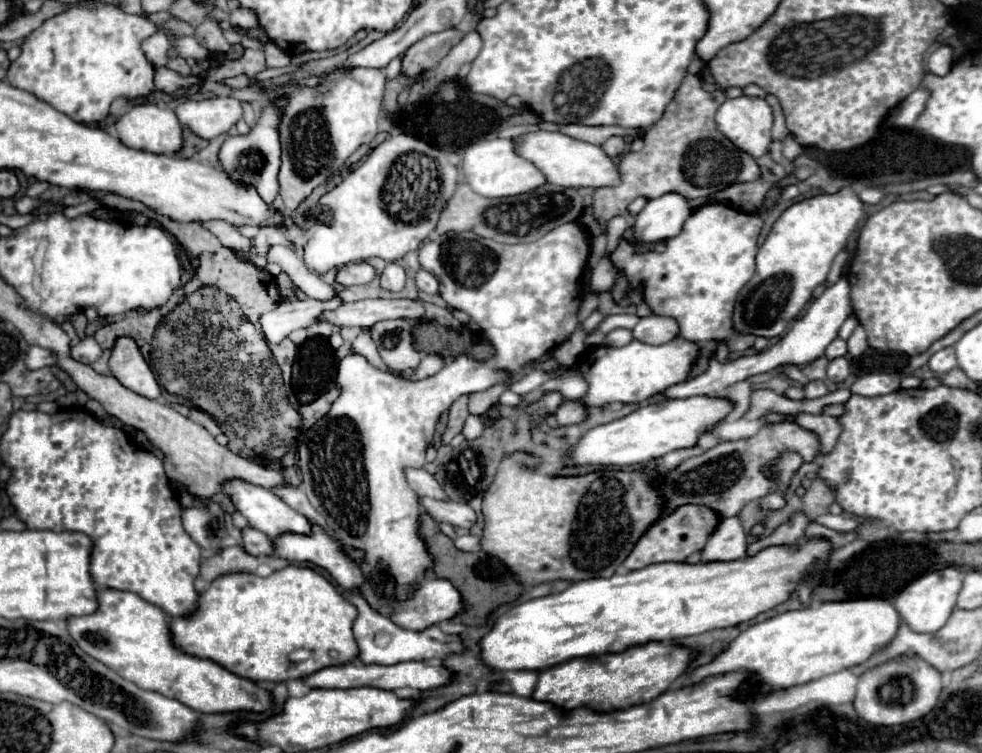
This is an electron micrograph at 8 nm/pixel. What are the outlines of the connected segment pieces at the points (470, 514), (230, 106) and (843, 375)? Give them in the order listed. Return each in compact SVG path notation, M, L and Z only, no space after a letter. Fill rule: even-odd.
M423 497L419 499L421 507L425 511L429 511L429 515L437 521L437 523L449 523L453 527L461 527L461 529L471 529L471 525L475 523L477 515L475 511L465 505L465 503L455 503L455 501L433 501L431 497Z
M215 97L215 99L203 99L203 101L183 101L175 109L177 119L181 125L187 125L197 137L201 139L213 139L221 133L227 133L231 125L235 125L243 111L241 103L235 97Z
M845 357L833 359L833 361L829 363L829 367L827 367L827 377L829 377L829 381L833 381L833 383L843 383L849 375L851 375L851 371L849 371L849 363L847 363Z

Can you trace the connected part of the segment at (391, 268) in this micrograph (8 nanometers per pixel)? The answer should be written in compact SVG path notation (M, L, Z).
M389 263L381 275L381 287L387 291L401 291L405 285L405 271L397 263Z

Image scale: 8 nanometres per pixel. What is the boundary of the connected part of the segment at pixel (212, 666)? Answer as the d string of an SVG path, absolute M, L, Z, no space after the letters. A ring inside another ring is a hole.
M97 589L99 607L81 617L67 617L69 635L89 653L89 657L109 665L127 681L153 689L165 697L173 697L191 709L203 713L231 713L231 711L265 711L271 707L271 697L265 689L249 679L229 673L225 667L209 659L199 659L179 651L169 633L167 615L153 603L129 591Z

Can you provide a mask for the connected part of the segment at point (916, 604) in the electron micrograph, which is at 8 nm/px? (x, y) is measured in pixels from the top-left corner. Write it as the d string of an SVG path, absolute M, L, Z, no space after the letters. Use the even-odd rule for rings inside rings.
M947 567L947 569L927 573L917 581L913 581L911 585L907 585L895 599L895 609L899 611L903 623L907 623L915 633L935 633L937 629L941 629L949 619L949 615L953 613L963 577L965 577L963 571L955 567Z

